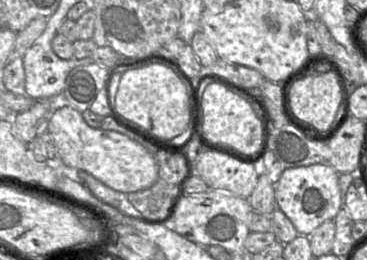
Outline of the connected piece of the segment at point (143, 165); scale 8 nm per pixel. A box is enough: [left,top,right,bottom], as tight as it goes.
[46,104,158,194]

